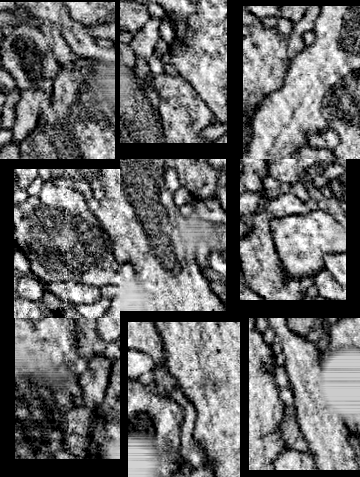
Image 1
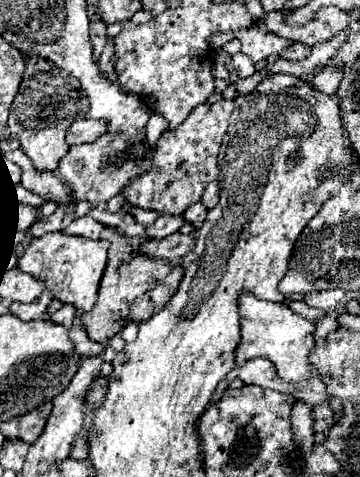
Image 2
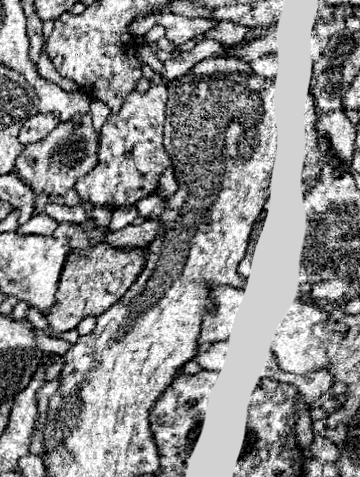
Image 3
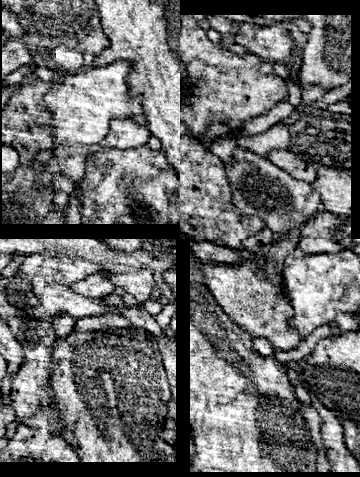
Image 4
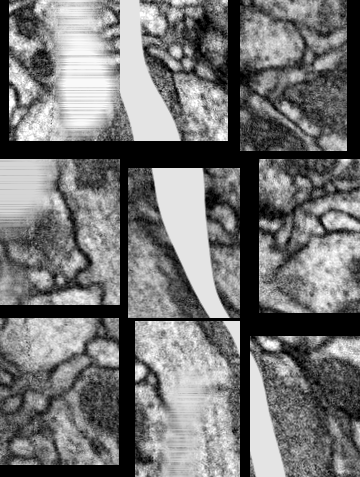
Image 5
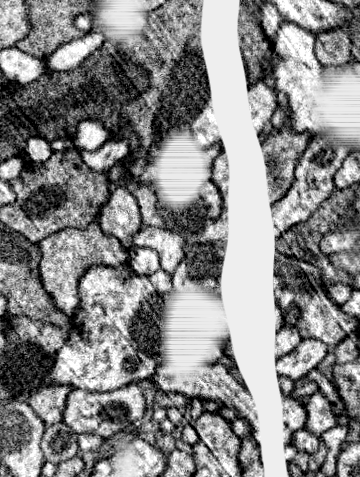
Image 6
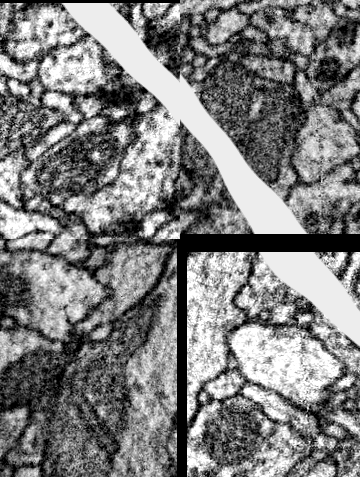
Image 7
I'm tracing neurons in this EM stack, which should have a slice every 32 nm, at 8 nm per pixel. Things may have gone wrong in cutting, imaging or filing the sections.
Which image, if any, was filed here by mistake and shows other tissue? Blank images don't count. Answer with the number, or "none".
6

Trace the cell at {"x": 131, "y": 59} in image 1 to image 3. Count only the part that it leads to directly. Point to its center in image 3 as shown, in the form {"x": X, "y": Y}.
{"x": 214, "y": 66}

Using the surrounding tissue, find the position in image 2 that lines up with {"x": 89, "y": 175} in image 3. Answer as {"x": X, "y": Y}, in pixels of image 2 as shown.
{"x": 138, "y": 181}

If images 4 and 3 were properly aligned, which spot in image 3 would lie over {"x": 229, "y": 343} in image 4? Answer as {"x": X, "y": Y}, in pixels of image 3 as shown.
{"x": 122, "y": 322}

